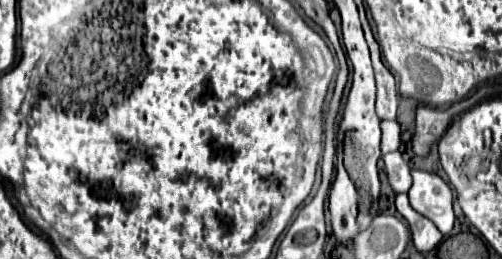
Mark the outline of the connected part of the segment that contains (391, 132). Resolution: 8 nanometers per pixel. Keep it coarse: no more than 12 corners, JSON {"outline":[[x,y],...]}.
{"outline":[[383,120],[383,154],[395,152],[401,144],[399,124]]}

